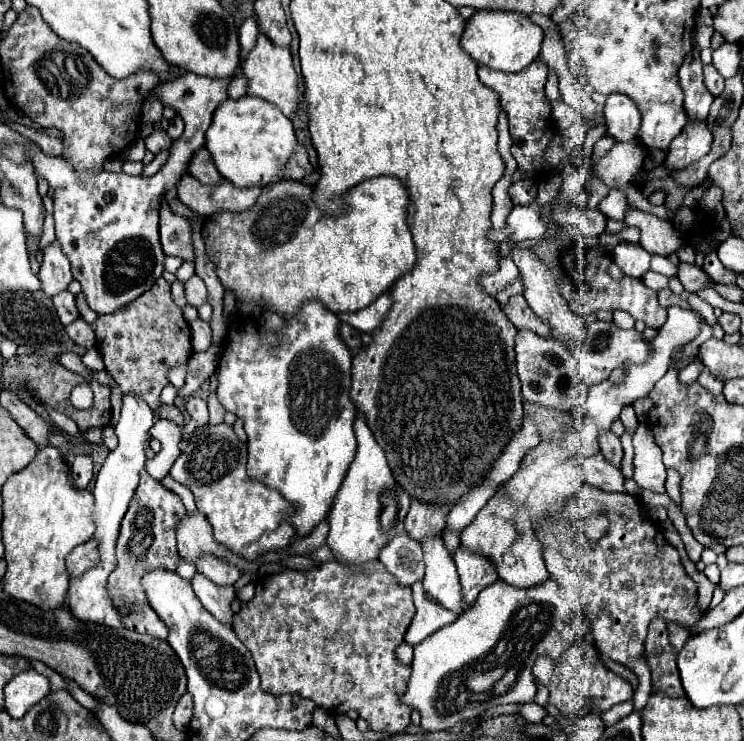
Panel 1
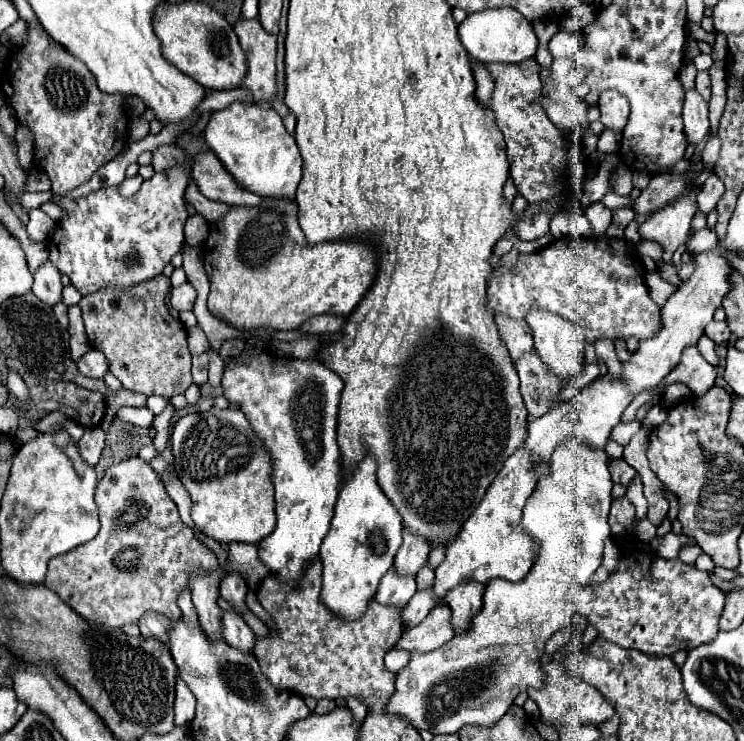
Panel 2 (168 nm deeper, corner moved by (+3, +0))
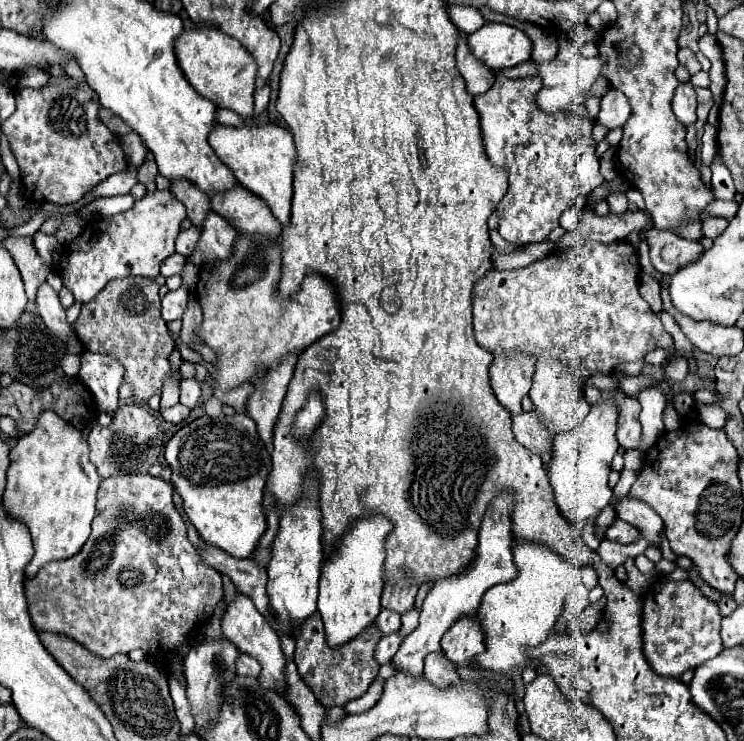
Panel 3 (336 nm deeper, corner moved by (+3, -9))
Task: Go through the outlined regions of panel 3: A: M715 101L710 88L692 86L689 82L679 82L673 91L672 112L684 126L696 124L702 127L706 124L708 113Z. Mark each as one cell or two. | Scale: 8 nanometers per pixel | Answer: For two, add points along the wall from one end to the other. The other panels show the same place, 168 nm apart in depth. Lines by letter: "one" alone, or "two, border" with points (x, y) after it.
A: two, border (695, 87), (693, 91), (696, 98), (695, 114), (697, 124)

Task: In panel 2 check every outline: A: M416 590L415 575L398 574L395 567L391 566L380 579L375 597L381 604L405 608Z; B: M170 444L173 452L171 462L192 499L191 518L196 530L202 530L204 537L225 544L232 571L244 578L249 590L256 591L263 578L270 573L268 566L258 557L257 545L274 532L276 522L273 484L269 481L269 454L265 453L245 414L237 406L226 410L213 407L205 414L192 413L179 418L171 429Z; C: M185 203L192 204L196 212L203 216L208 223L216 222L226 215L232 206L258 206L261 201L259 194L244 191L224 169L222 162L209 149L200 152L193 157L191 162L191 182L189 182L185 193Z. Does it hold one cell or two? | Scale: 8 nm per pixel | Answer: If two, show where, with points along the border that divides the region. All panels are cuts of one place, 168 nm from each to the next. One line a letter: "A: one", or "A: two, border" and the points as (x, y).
A: one
B: two, border (256, 545), (244, 542), (230, 542), (226, 546)
C: two, border (191, 181), (194, 182), (202, 194), (214, 200), (223, 200), (231, 206)

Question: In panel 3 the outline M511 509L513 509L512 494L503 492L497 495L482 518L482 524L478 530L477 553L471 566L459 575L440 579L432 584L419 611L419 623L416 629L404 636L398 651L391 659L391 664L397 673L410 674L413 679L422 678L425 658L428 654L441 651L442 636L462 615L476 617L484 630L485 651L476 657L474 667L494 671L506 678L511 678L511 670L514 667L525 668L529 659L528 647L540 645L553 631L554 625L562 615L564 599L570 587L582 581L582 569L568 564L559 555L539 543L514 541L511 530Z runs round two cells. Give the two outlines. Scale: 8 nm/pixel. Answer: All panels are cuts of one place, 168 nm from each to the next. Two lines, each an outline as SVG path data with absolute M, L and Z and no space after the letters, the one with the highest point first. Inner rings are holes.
M503 492L497 495L482 518L482 524L478 530L477 553L471 566L459 575L440 579L432 584L419 611L419 623L416 629L404 636L398 651L391 659L391 664L397 673L410 674L413 679L422 678L425 658L428 654L441 651L442 636L447 629L462 615L476 617L481 599L490 587L516 578L517 570L513 563L511 509L513 509L512 494Z
M515 540L513 563L516 565L516 578L498 583L485 591L476 614L484 630L485 651L476 657L474 667L494 671L506 678L511 678L514 667L525 668L529 659L528 647L540 645L548 638L562 615L564 599L570 587L582 581L581 568L568 564L539 543Z

